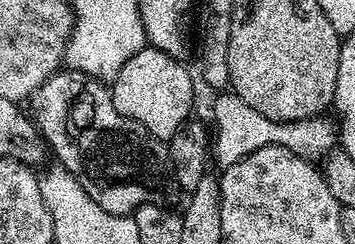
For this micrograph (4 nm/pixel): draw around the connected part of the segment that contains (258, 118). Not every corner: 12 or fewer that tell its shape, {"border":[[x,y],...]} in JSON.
{"border":[[234,92],[216,96],[215,164],[278,144],[296,156],[328,155],[330,117],[280,123]]}

